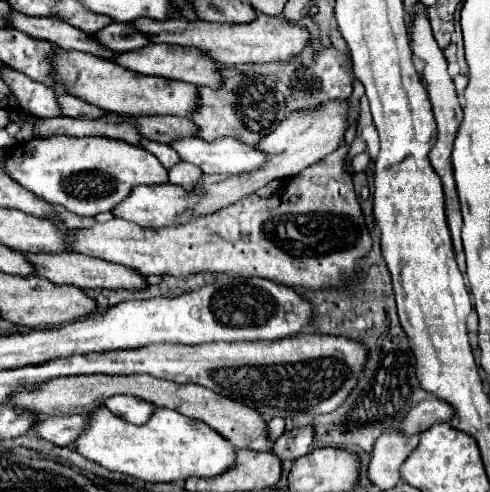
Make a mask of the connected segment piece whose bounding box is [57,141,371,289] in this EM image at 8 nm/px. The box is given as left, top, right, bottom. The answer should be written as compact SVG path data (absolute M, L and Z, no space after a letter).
M339 145L335 153L327 155L323 161L303 169L295 177L287 179L283 187L271 197L263 199L259 195L243 197L241 201L219 209L211 215L197 217L185 225L163 227L163 229L143 229L131 221L111 219L107 223L95 223L85 229L69 229L59 223L59 231L67 235L71 251L81 255L99 257L109 263L125 265L141 275L179 275L187 277L191 273L235 273L241 277L263 277L287 287L303 289L323 289L341 285L353 273L357 273L357 259L365 257L371 249L371 237L365 227L365 219L353 189L353 177L345 169L347 145Z

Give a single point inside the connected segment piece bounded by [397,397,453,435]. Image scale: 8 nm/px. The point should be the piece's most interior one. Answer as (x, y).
(421, 417)

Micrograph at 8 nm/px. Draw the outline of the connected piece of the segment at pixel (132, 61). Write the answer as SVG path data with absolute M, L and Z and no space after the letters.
M147 43L143 49L133 49L127 53L119 53L115 57L111 57L113 63L131 69L135 73L141 75L151 75L151 77L163 77L163 79L175 79L175 81L185 81L185 83L193 83L197 87L213 87L217 89L221 85L221 71L215 67L215 61L209 61L209 57L205 57L201 51L197 49L183 49L179 45L155 45L155 43Z

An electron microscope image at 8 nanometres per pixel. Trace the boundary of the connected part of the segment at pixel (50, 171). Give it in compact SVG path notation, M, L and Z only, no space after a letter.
M47 137L31 139L7 149L5 173L35 197L69 209L81 217L95 217L119 205L137 185L167 183L167 169L149 151L105 137Z

